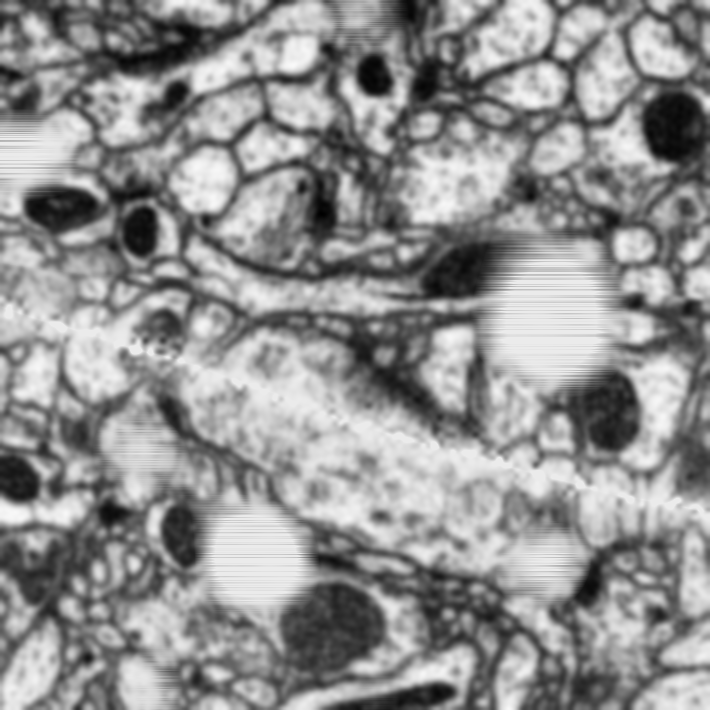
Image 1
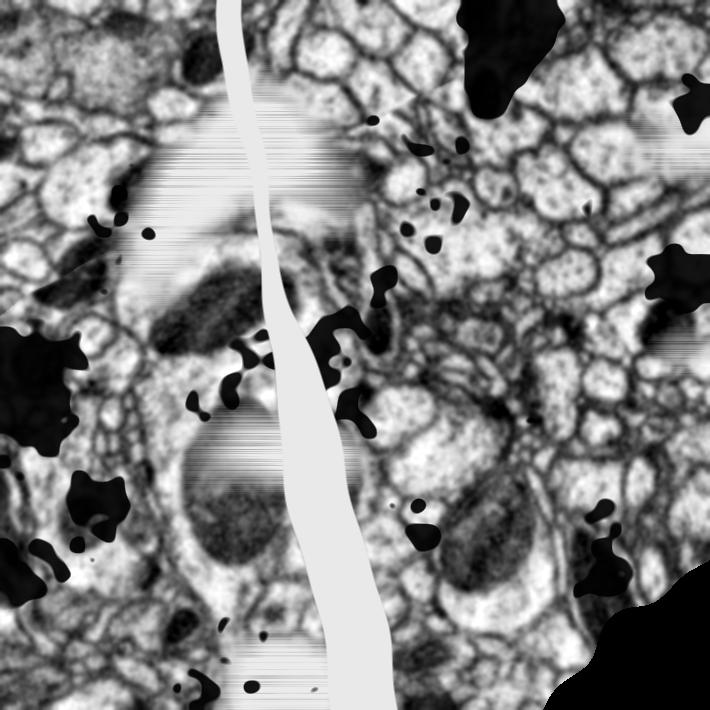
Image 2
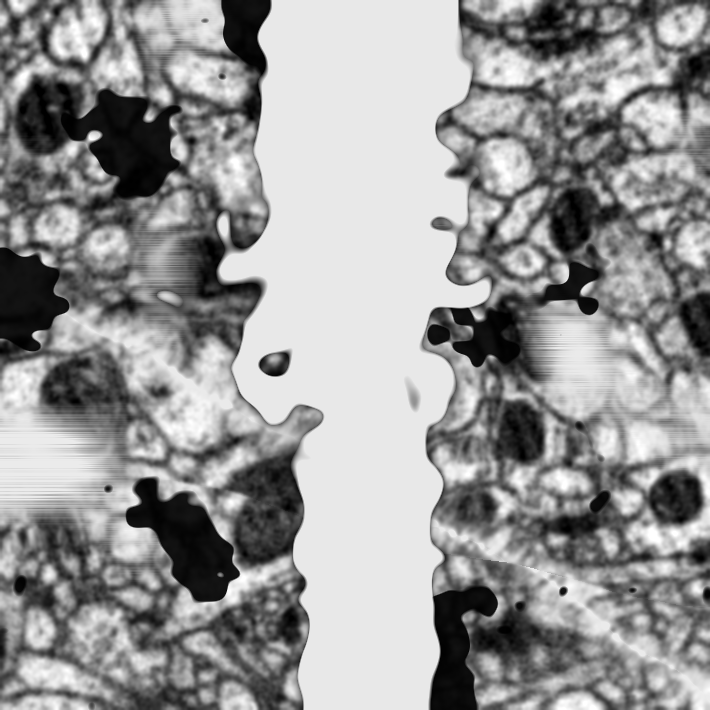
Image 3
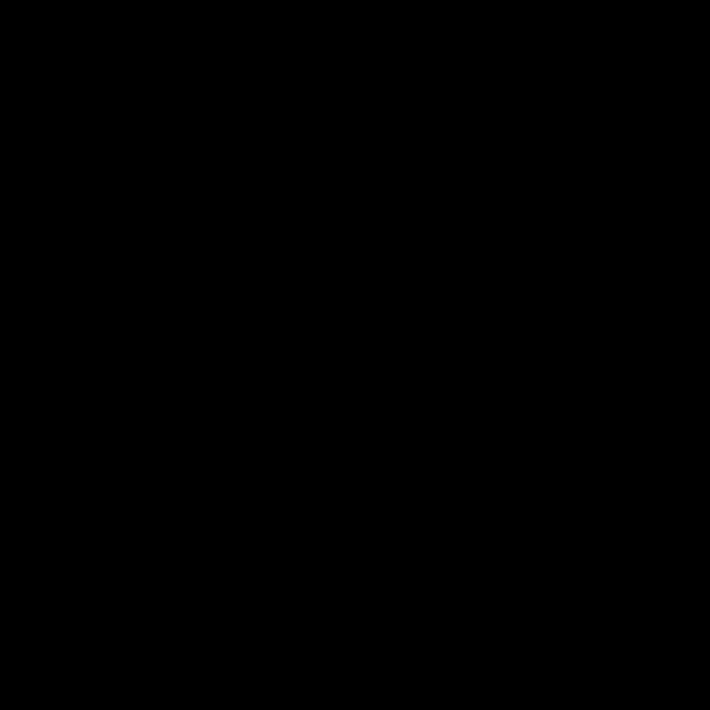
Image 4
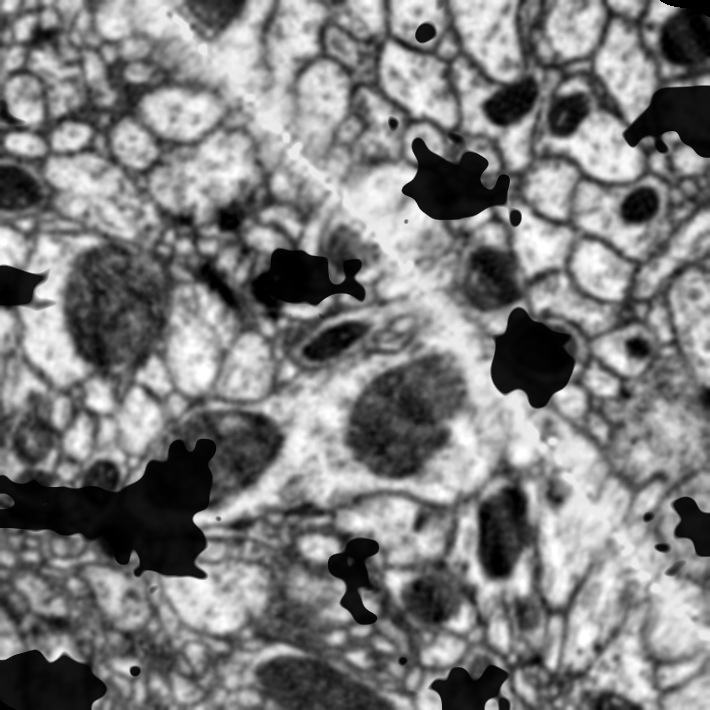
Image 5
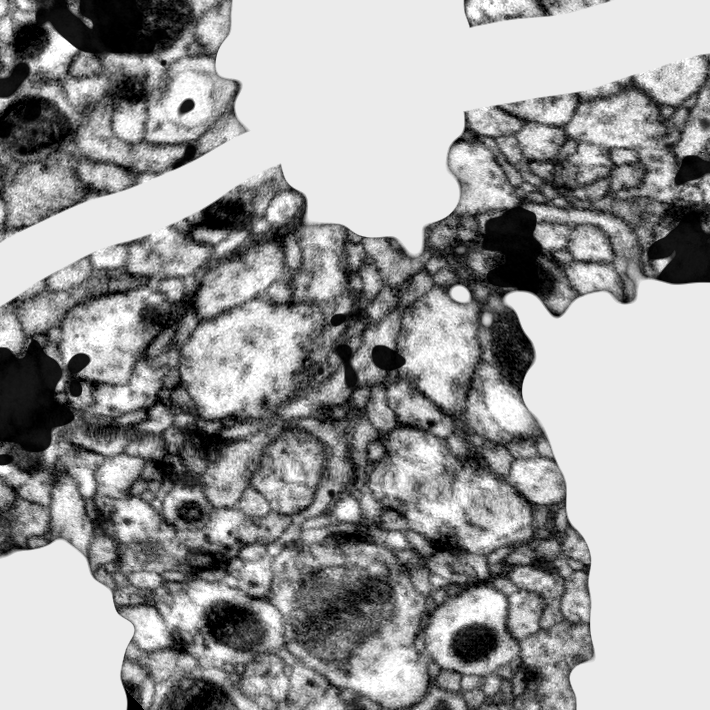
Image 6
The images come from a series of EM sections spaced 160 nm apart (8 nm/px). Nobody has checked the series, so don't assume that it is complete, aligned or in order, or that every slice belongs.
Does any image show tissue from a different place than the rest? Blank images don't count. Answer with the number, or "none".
none

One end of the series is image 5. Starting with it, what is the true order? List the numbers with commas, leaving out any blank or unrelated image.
5, 2, 3, 1, 6

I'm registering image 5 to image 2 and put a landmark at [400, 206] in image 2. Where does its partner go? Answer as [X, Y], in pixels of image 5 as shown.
[439, 239]

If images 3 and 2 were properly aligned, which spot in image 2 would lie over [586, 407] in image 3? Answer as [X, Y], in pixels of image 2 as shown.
[65, 195]

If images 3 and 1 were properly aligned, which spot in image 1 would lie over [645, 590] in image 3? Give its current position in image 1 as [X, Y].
[43, 586]

